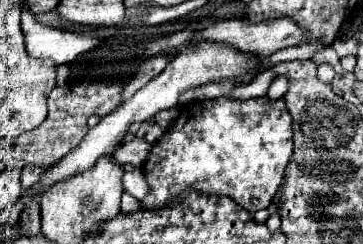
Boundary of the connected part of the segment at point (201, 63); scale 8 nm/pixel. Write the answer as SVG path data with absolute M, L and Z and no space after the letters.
M201 41L201 43L195 43L195 45L189 45L185 51L177 53L167 69L157 75L153 81L149 81L143 89L139 89L131 99L127 99L125 103L121 103L121 107L113 113L109 113L107 117L101 119L101 123L93 129L89 129L89 133L85 135L85 139L69 151L69 155L65 155L59 163L55 163L51 169L45 169L43 173L43 179L33 187L33 191L39 191L43 193L47 187L51 187L53 183L69 177L69 175L75 175L75 173L81 173L85 169L89 169L91 165L95 165L97 157L105 155L105 153L113 153L121 143L123 143L123 137L125 133L129 131L129 127L133 123L141 123L149 117L155 117L155 113L163 111L163 109L171 109L177 105L177 99L183 91L187 89L193 89L193 87L199 87L199 85L205 85L209 81L219 81L219 79L229 79L229 77L239 77L251 69L257 69L259 67L259 61L251 59L249 55L243 55L239 53L237 49L233 47L227 47L227 45L219 45L219 43L209 43L209 41Z

